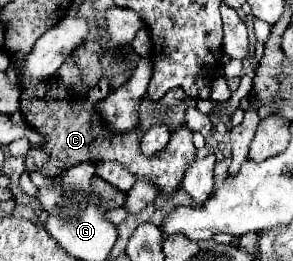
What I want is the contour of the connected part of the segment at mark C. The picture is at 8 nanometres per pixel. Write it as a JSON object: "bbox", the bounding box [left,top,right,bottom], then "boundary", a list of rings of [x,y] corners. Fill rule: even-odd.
{"bbox":[20,40,194,194],"boundary":[[[90,40],[82,44],[82,55],[73,53],[74,62],[82,74],[82,90],[74,90],[66,86],[58,78],[50,78],[48,86],[42,86],[44,80],[22,80],[22,96],[20,96],[20,112],[26,120],[26,124],[36,130],[44,140],[42,150],[46,152],[48,160],[46,166],[42,166],[44,176],[56,176],[58,172],[64,172],[80,162],[102,162],[102,160],[116,160],[122,162],[132,174],[138,178],[148,178],[156,182],[160,192],[170,194],[174,192],[184,176],[186,166],[194,160],[194,144],[192,144],[192,132],[190,130],[174,130],[170,136],[170,142],[164,150],[158,154],[146,156],[140,150],[140,130],[134,128],[130,132],[112,132],[108,126],[104,126],[102,112],[98,108],[98,102],[92,106],[94,110],[84,108],[84,96],[90,92],[92,86],[98,84],[102,78],[102,60],[104,60],[104,48],[98,40]]]}

